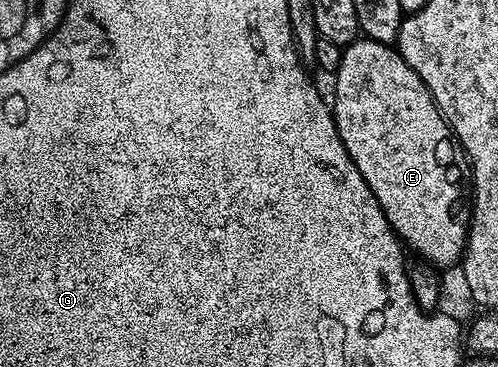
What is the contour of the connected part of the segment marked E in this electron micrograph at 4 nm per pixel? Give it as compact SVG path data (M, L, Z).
M366 38L354 40L343 48L341 66L334 72L333 80L333 115L337 134L361 178L365 178L369 190L373 190L395 235L419 255L420 261L436 269L458 265L467 246L468 225L464 223L465 212L462 212L463 199L469 196L468 185L467 188L463 185L465 153L447 125L447 119L439 112L425 82L421 82L419 75L392 45Z

